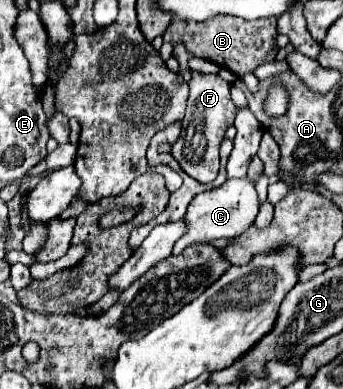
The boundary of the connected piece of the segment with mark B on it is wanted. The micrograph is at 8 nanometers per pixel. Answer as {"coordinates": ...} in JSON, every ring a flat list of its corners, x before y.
{"coordinates":[[213,16,203,22,191,22,191,20,177,20,173,18,163,34,163,46,161,56,167,60,171,56,171,50,177,42,183,42,185,48,199,58,211,60,227,70,231,70,237,76,251,74,257,66,265,62,273,62,279,48,277,48,277,18,259,18,259,20,243,20,237,16]]}

